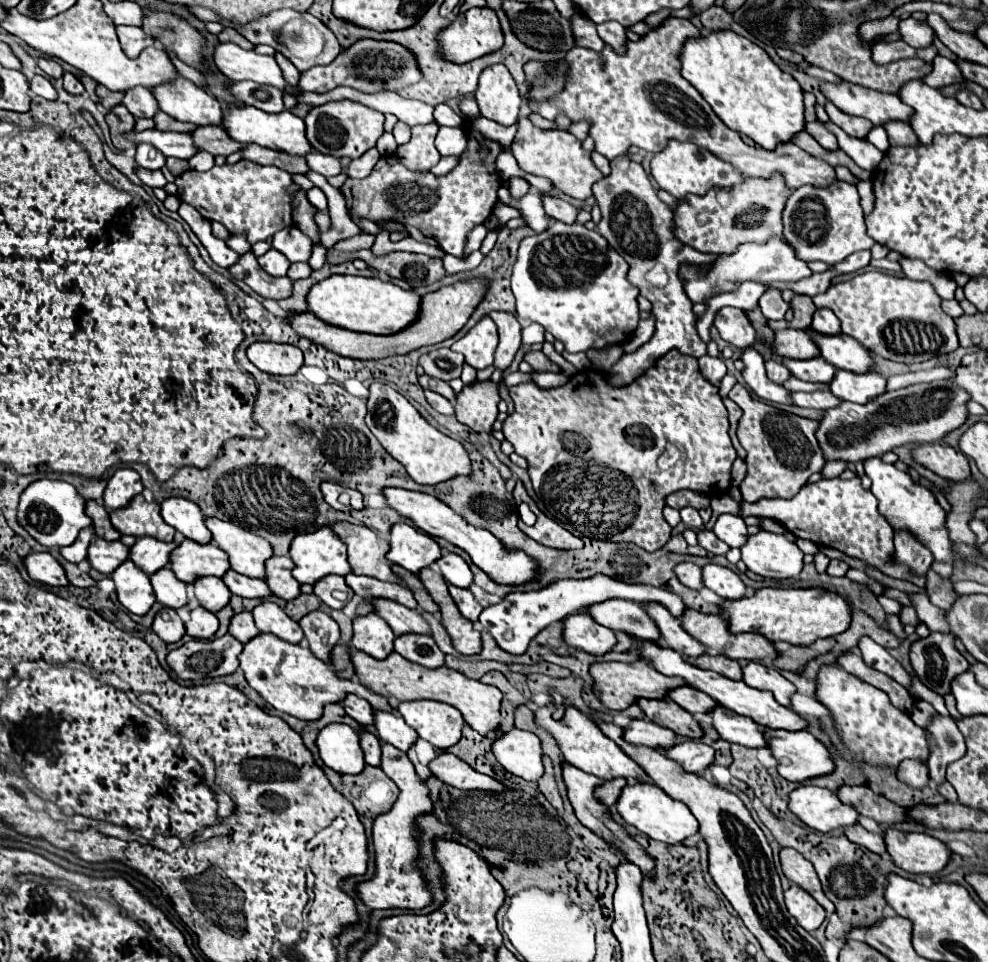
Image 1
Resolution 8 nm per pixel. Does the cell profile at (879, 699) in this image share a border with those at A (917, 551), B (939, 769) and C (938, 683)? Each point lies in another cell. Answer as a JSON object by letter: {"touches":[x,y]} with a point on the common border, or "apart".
{"A":"apart","B":{"touches":[927,743]},"C":"apart"}

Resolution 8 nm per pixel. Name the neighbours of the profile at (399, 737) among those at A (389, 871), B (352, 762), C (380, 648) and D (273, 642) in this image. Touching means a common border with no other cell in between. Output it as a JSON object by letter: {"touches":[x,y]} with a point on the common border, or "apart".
{"A":{"touches":[394,746]},"B":"apart","C":"apart","D":{"touches":[384,710]}}

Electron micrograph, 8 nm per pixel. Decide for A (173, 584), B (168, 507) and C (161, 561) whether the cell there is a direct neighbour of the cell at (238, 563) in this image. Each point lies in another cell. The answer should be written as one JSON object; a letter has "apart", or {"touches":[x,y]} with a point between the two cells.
{"A":"apart","B":{"touches":[208,529]},"C":"apart"}

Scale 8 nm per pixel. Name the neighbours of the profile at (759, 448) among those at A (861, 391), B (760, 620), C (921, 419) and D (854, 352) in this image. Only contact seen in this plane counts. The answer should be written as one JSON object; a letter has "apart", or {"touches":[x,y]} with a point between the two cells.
{"A":"apart","B":"apart","C":{"touches":[818,442]},"D":"apart"}

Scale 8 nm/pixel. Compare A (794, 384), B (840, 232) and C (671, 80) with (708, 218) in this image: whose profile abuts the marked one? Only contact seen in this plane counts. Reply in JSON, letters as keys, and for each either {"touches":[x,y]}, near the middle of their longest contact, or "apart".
{"A":"apart","B":{"touches":[781,215]},"C":{"touches":[771,177]}}

